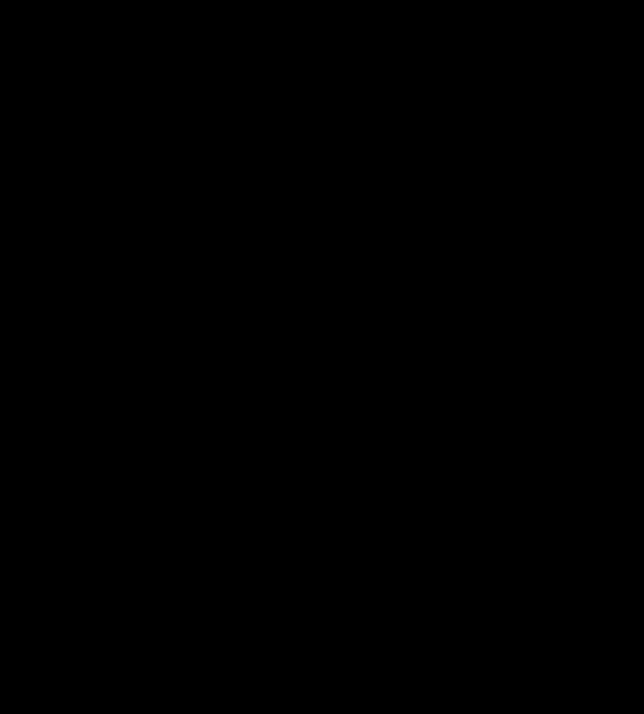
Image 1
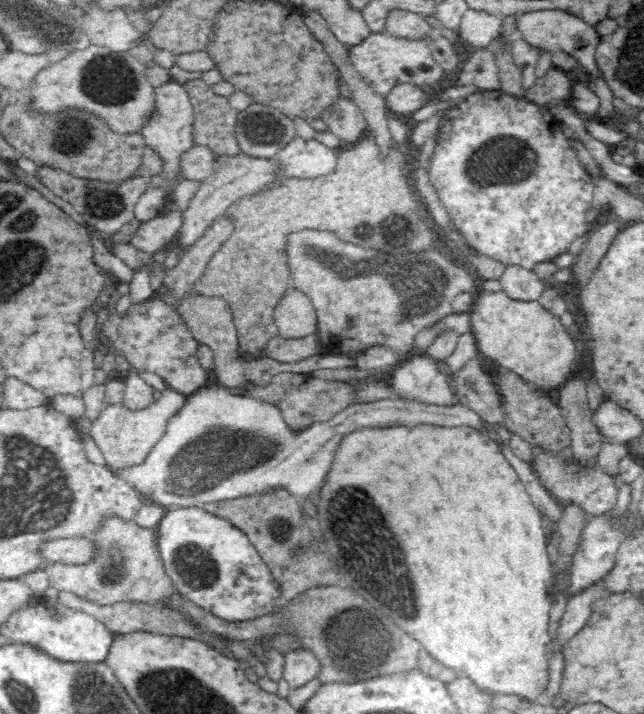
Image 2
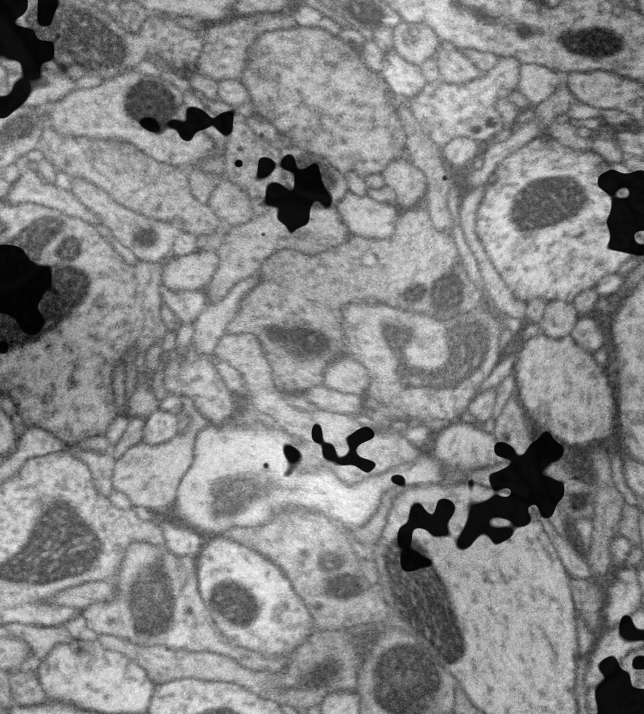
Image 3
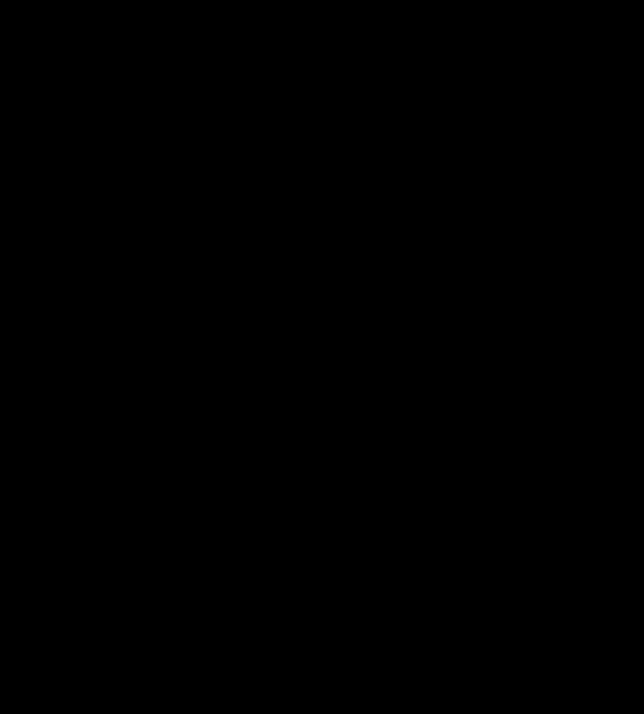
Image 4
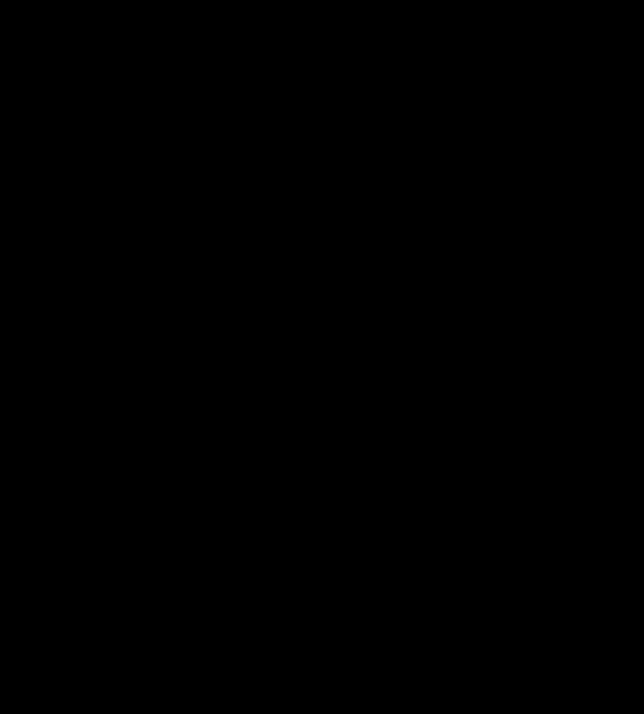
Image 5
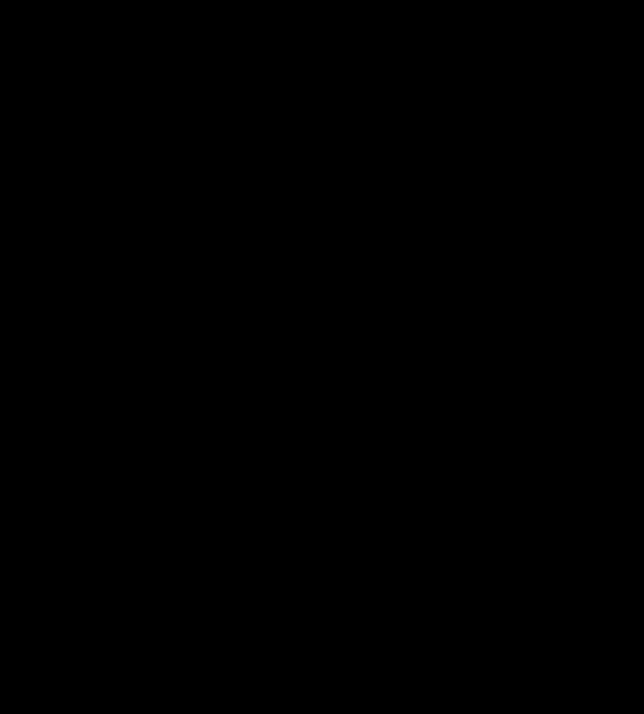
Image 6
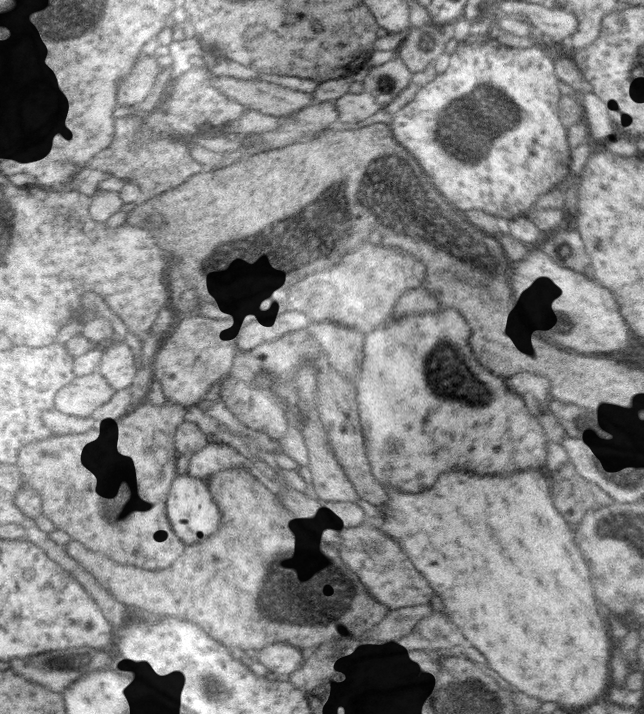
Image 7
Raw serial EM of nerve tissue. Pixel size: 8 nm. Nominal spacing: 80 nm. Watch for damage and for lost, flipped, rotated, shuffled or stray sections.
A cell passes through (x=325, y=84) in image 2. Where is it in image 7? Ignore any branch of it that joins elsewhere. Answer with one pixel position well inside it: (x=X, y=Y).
(x=286, y=13)

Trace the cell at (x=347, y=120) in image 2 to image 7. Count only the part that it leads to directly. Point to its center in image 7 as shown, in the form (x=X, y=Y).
(x=387, y=80)

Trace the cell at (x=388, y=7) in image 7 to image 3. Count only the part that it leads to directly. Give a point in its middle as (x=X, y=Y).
(x=404, y=77)

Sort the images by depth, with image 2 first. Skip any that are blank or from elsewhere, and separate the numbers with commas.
2, 3, 7

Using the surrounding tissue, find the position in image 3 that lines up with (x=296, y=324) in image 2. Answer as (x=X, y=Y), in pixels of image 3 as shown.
(x=347, y=375)

